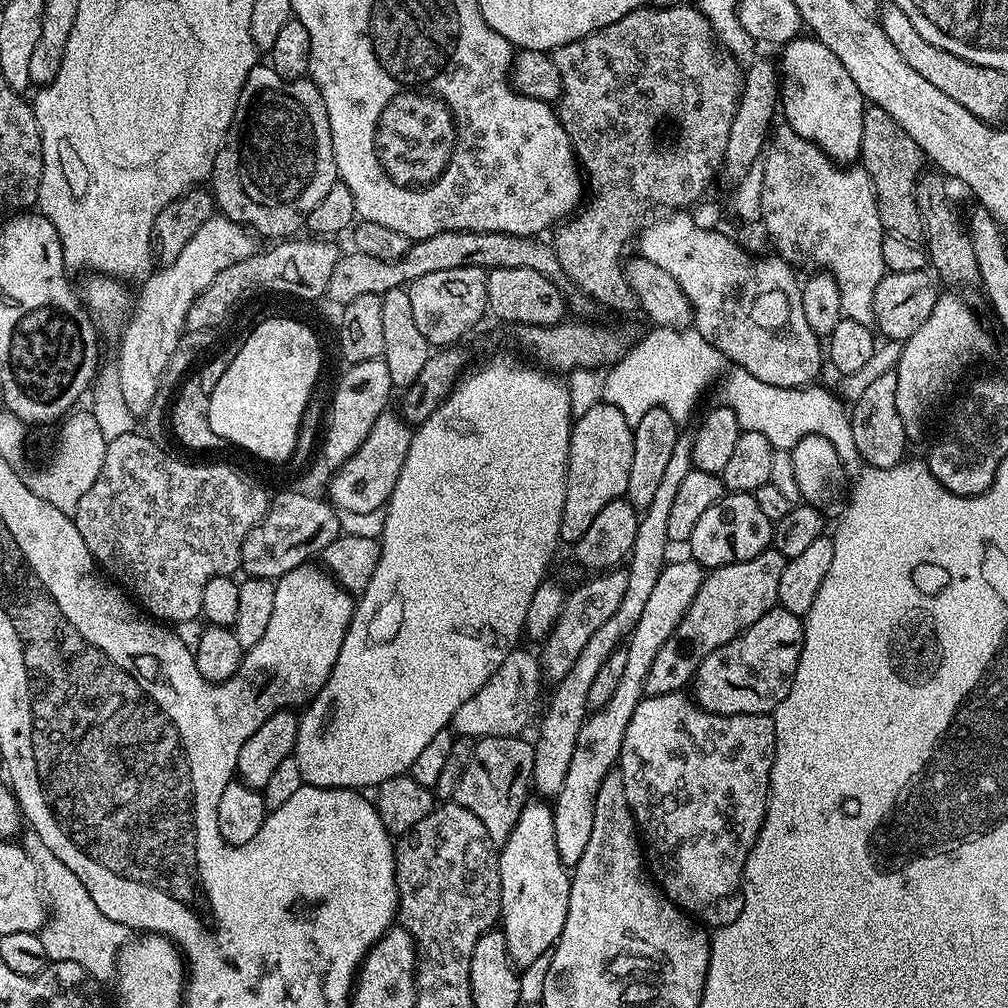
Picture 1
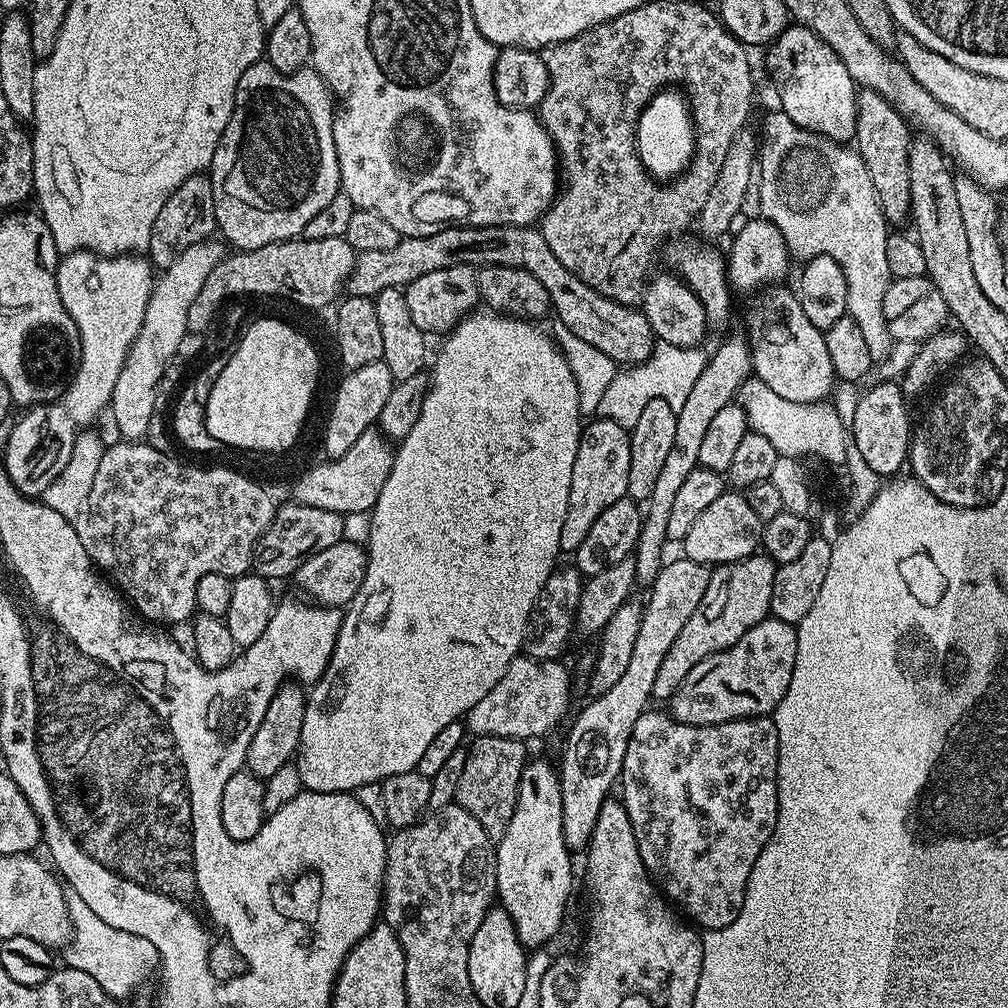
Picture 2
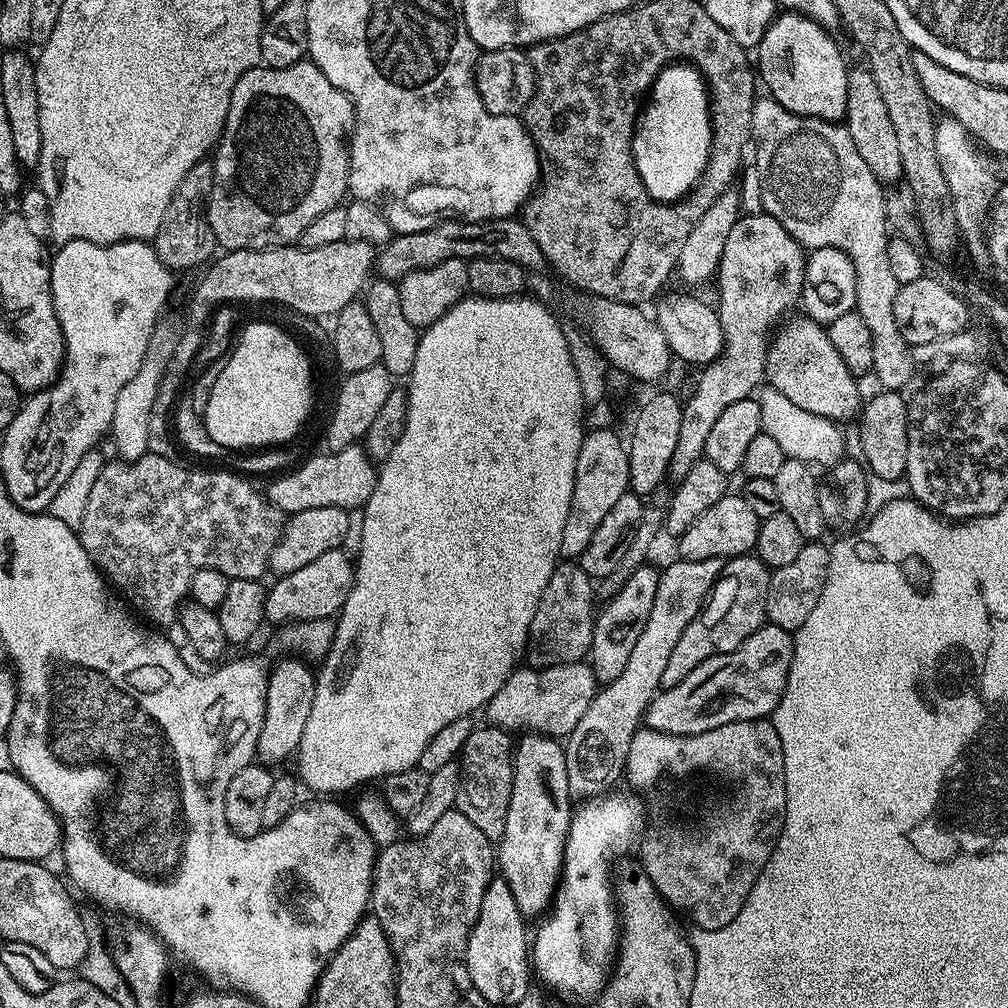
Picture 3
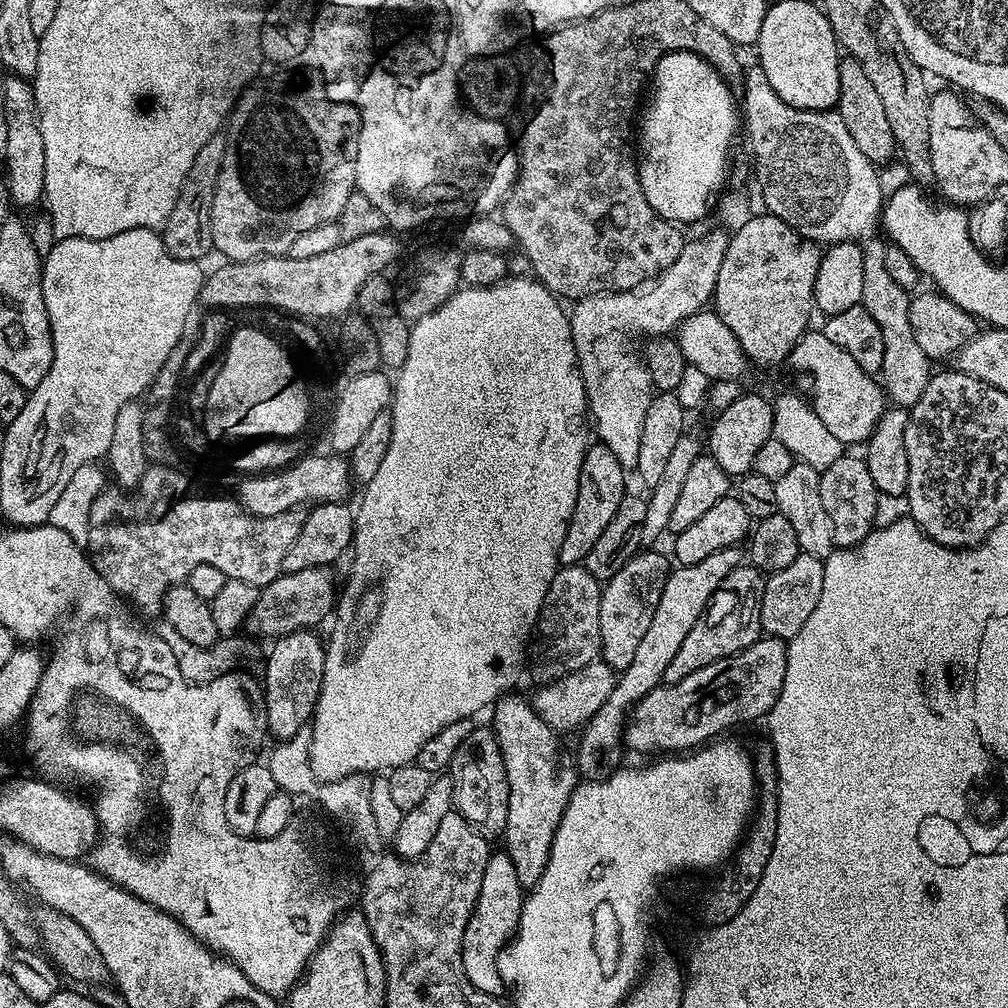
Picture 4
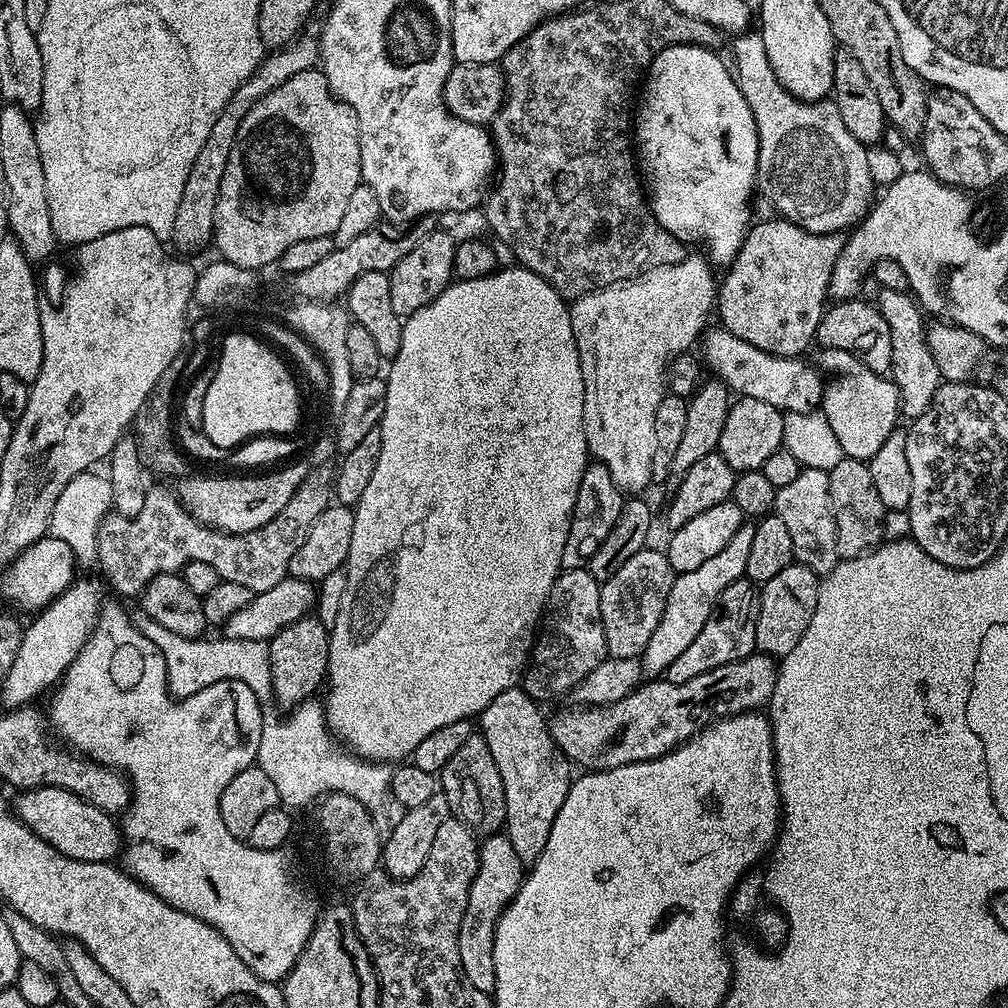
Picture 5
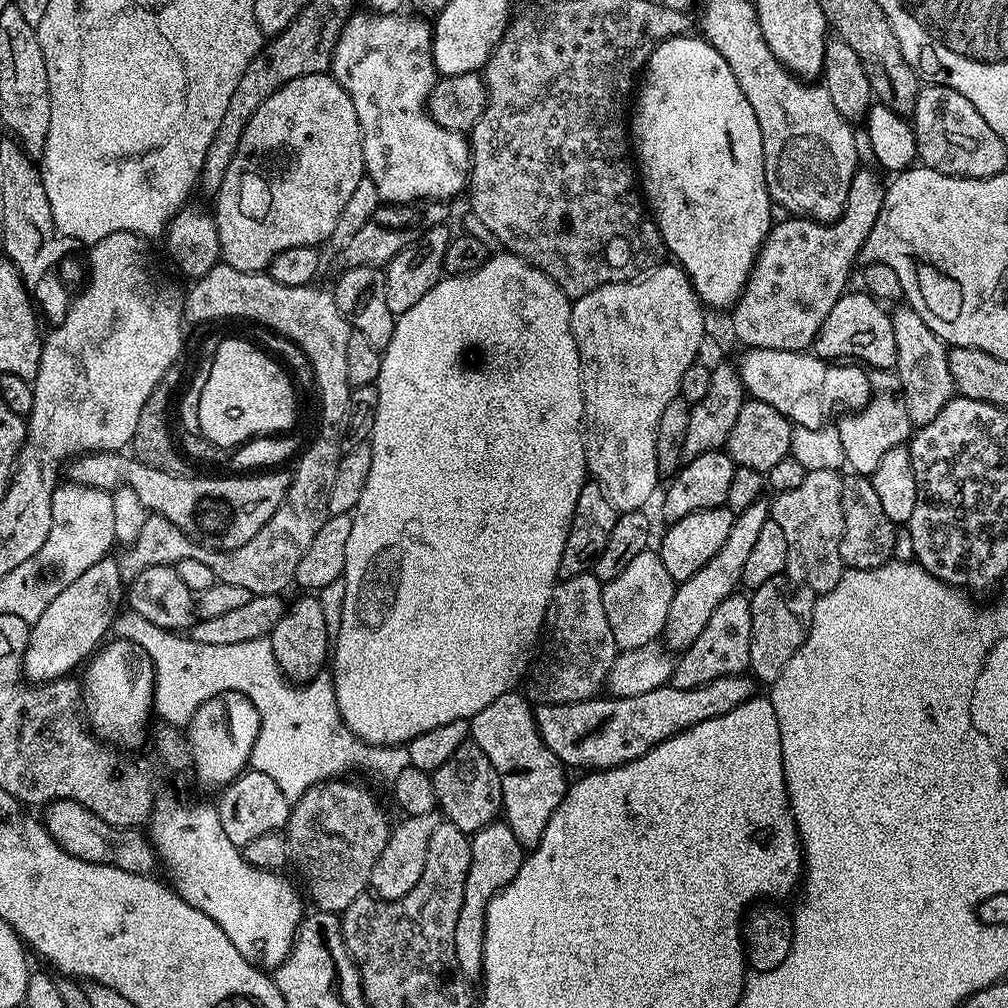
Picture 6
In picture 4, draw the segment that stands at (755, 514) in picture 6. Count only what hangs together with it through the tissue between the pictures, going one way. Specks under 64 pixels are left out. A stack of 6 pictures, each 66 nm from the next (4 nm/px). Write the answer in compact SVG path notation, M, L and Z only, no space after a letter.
M735 547L718 550L718 554L702 558L702 562L682 564L669 571L666 586L662 586L662 598L658 598L658 610L654 610L654 618L634 653L634 659L630 661L630 666L626 666L624 672L619 673L610 698L606 698L606 702L598 706L598 714L590 717L579 733L580 745L577 746L576 752L574 751L574 763L585 781L603 780L617 771L621 763L620 748L622 749L626 717L632 711L632 706L646 698L650 690L664 683L666 669L670 666L674 654L678 654L686 634L690 634L690 630L694 630L694 626L704 617L712 595L716 593L718 586L722 586L722 578L726 578L730 570L741 567L741 564L741 549Z

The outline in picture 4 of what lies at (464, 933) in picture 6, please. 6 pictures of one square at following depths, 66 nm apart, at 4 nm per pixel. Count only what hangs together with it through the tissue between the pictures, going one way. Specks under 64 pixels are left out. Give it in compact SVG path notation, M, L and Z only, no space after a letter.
M493 851L482 873L482 890L478 890L478 902L470 914L470 922L466 922L466 934L462 934L462 966L466 970L466 978L470 978L472 985L482 990L482 994L497 998L505 995L506 985L498 970L498 958L500 951L516 934L525 895L526 890L518 882L518 874L514 871L514 864L510 862L507 851Z

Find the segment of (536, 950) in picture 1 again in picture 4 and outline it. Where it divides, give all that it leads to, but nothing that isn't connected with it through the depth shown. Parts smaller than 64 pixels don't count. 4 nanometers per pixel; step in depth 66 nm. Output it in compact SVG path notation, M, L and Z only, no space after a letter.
M505 694L496 701L494 705L496 713L492 716L490 727L498 738L498 746L502 750L510 786L510 810L502 840L503 843L508 843L506 851L510 862L514 864L515 873L518 874L518 882L525 890L531 890L536 887L548 865L556 827L562 822L562 814L578 783L578 769L573 757L569 753L567 756L560 749L561 737L557 732L549 724L542 722L542 718L527 699L523 700L522 697L516 695Z

